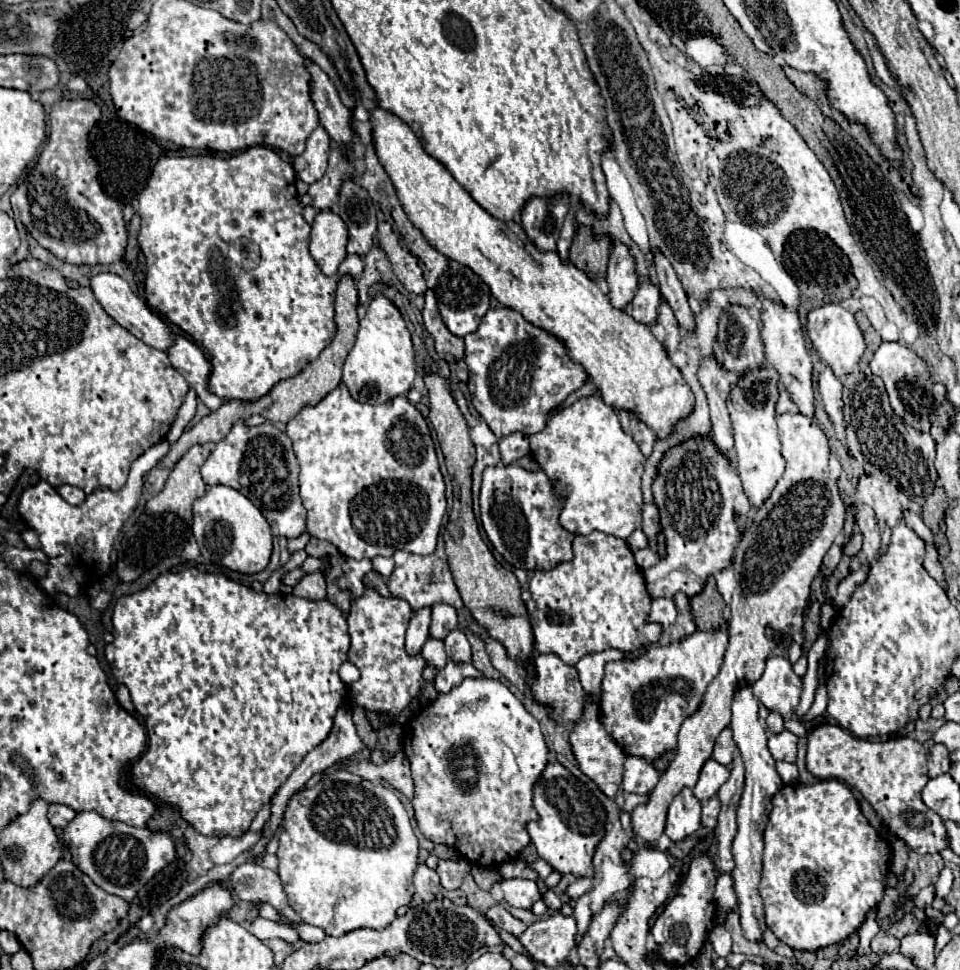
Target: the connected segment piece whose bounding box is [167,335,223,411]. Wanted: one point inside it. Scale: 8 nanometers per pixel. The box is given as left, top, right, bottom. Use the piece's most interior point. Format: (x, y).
(185, 356)

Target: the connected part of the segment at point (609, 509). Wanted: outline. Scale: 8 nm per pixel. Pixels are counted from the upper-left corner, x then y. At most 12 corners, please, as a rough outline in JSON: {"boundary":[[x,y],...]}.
{"boundary":[[599,395],[529,437],[559,523],[641,529],[645,457]]}

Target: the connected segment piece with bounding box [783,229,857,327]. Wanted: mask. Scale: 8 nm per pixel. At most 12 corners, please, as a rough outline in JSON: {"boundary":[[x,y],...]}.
{"boundary":[[823,233],[789,235],[783,267],[801,289],[799,319],[857,287]]}

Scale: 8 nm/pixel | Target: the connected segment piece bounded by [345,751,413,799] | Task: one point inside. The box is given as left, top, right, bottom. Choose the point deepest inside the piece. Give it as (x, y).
(396, 772)

